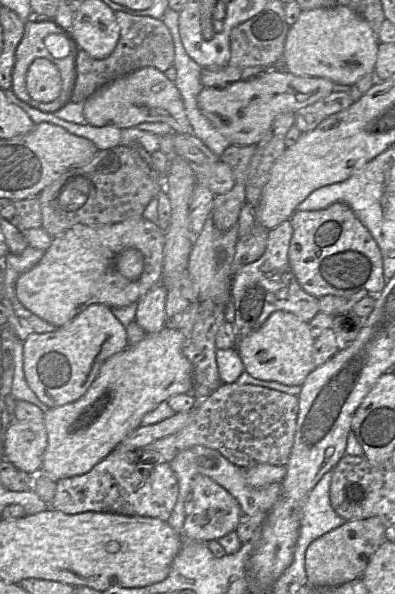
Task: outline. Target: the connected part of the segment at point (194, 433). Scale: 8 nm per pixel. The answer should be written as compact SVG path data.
M222 383L208 397L198 401L192 409L192 420L186 427L135 451L138 460L143 464L169 463L180 452L195 446L203 446L218 451L231 463L242 468L250 468L257 464L286 466L294 442L298 408L296 396L256 385Z

